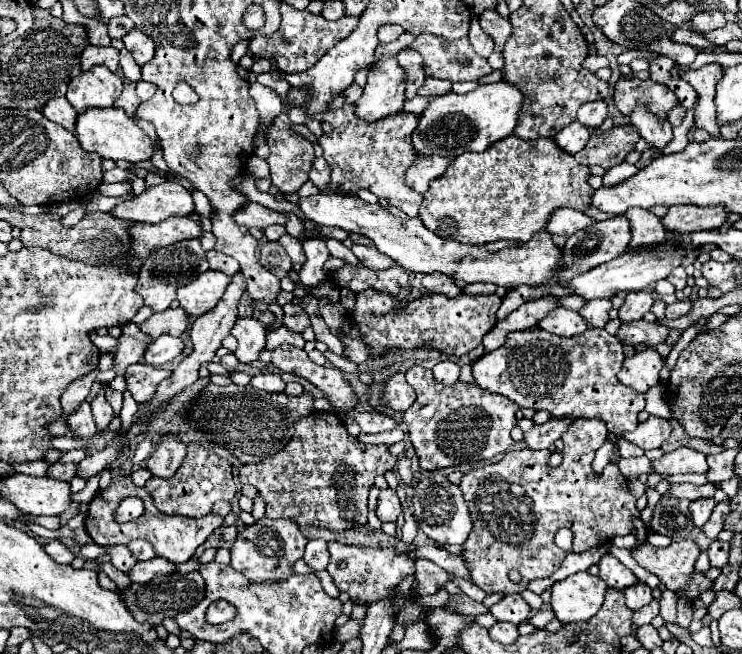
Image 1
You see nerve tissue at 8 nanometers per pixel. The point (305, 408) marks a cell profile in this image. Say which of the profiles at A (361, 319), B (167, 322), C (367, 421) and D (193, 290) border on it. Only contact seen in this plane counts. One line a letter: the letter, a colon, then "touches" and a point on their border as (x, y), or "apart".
A: apart
B: apart
C: apart
D: apart

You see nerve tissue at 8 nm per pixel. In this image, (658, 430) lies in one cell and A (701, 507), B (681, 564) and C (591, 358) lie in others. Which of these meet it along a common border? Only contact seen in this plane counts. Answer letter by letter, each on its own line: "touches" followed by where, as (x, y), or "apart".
A: apart
B: apart
C: touches (630, 430)

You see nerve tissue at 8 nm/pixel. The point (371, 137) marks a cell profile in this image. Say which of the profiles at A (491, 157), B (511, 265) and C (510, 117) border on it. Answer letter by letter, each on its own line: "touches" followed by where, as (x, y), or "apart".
A: touches (421, 204)
B: touches (403, 212)
C: touches (411, 134)

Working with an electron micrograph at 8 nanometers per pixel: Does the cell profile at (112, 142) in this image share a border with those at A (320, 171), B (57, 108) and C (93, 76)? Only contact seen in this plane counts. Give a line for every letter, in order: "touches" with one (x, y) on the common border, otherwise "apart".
A: apart
B: touches (74, 123)
C: touches (95, 107)

